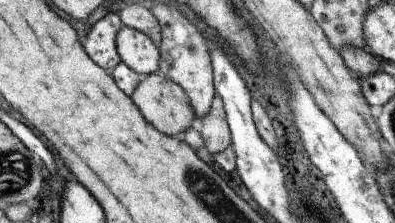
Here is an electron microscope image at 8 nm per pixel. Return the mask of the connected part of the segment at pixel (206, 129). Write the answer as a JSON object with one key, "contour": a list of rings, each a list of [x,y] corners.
{"contour":[[[218,93],[213,98],[207,115],[198,121],[197,126],[208,151],[212,154],[219,153],[232,145],[232,135],[228,126],[224,103]]]}

